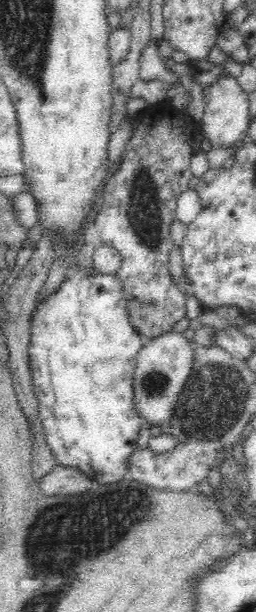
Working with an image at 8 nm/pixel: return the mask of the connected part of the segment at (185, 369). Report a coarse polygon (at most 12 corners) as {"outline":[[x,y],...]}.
{"outline":[[169,331],[137,354],[134,407],[168,423],[192,370],[194,346]]}

